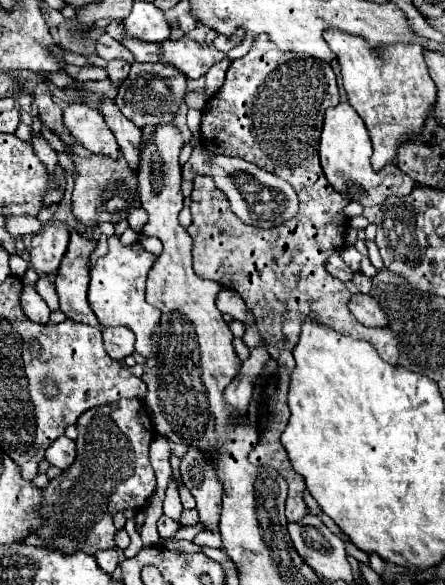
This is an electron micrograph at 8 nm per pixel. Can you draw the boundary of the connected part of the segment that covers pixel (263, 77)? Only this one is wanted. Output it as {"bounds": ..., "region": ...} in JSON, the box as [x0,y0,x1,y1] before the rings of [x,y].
{"bounds":[188,34,398,522],"region":[[[258,34],[254,38],[254,44],[252,44],[250,52],[244,58],[232,60],[232,64],[230,64],[230,68],[226,72],[224,86],[206,102],[206,106],[202,110],[204,118],[202,118],[202,124],[200,124],[200,128],[202,128],[202,146],[206,150],[210,150],[212,154],[238,156],[238,158],[244,158],[246,162],[262,166],[264,170],[268,170],[272,174],[280,174],[296,190],[296,194],[300,198],[300,210],[298,210],[296,218],[292,218],[288,222],[282,222],[280,226],[274,226],[272,230],[264,230],[264,228],[258,228],[258,226],[244,224],[230,210],[228,198],[224,196],[224,192],[220,192],[214,186],[212,178],[204,178],[204,176],[194,178],[194,190],[192,190],[192,196],[190,196],[192,198],[190,210],[192,210],[192,216],[194,216],[194,222],[188,228],[188,234],[194,240],[192,254],[194,254],[194,270],[196,270],[196,274],[200,278],[220,282],[224,288],[232,288],[244,298],[244,302],[248,304],[248,308],[254,314],[258,332],[262,334],[262,338],[268,344],[270,356],[278,360],[278,372],[262,388],[260,414],[258,414],[260,440],[258,440],[258,446],[250,452],[250,462],[252,464],[262,464],[262,466],[272,466],[288,482],[286,518],[292,520],[292,522],[298,522],[308,512],[306,504],[302,500],[302,492],[306,490],[306,486],[304,486],[304,478],[298,472],[292,470],[288,454],[286,454],[284,446],[280,444],[280,434],[284,432],[286,422],[290,418],[290,410],[288,410],[288,404],[286,404],[286,392],[288,392],[290,372],[294,368],[292,348],[298,342],[300,326],[302,326],[304,318],[310,316],[316,322],[332,326],[336,332],[340,332],[344,336],[366,340],[376,348],[376,352],[380,354],[382,360],[386,360],[390,364],[398,364],[398,342],[396,342],[394,334],[390,330],[386,330],[386,328],[368,328],[368,326],[360,324],[350,314],[350,310],[346,306],[346,302],[350,298],[348,288],[338,278],[332,278],[324,268],[324,262],[328,260],[328,256],[332,256],[332,254],[342,250],[344,232],[346,232],[346,216],[342,214],[342,208],[348,204],[348,200],[342,198],[342,194],[338,194],[328,184],[328,180],[322,174],[320,160],[318,160],[318,142],[320,142],[320,132],[322,132],[322,118],[324,118],[326,108],[336,106],[338,100],[340,100],[340,96],[338,96],[336,76],[334,76],[334,72],[332,72],[328,62],[318,60],[318,66],[314,64],[312,70],[306,70],[306,60],[298,58],[296,54],[278,50],[274,42],[268,42],[268,38],[264,38],[264,34]]]}

